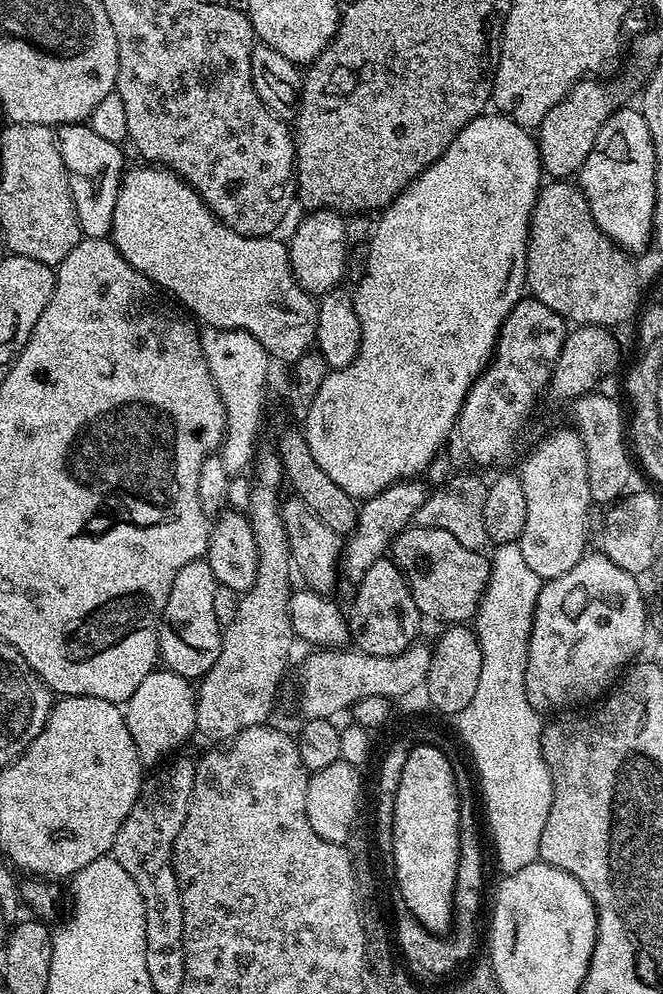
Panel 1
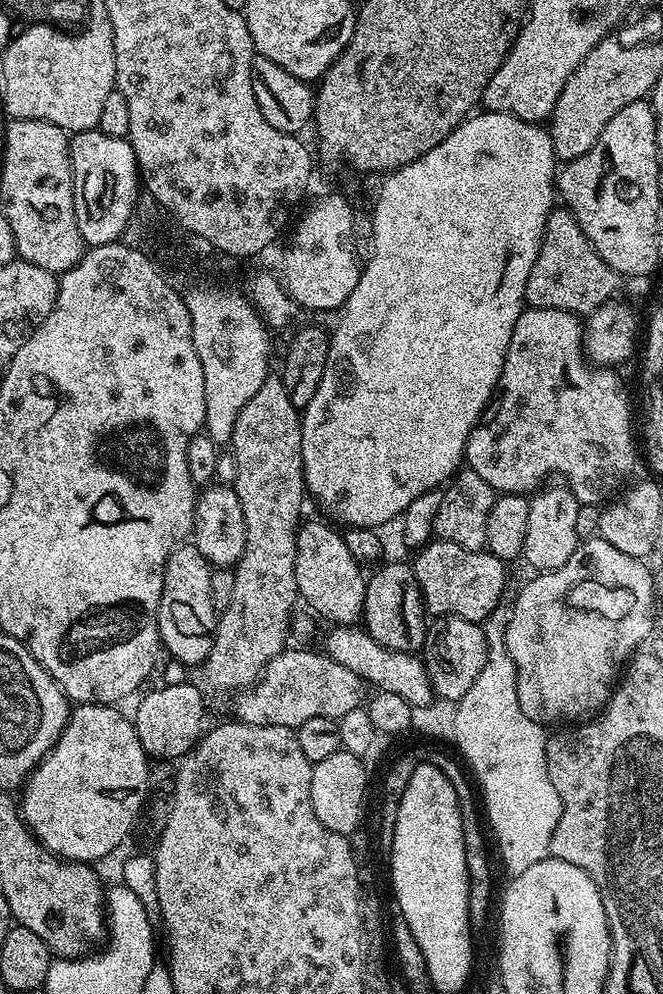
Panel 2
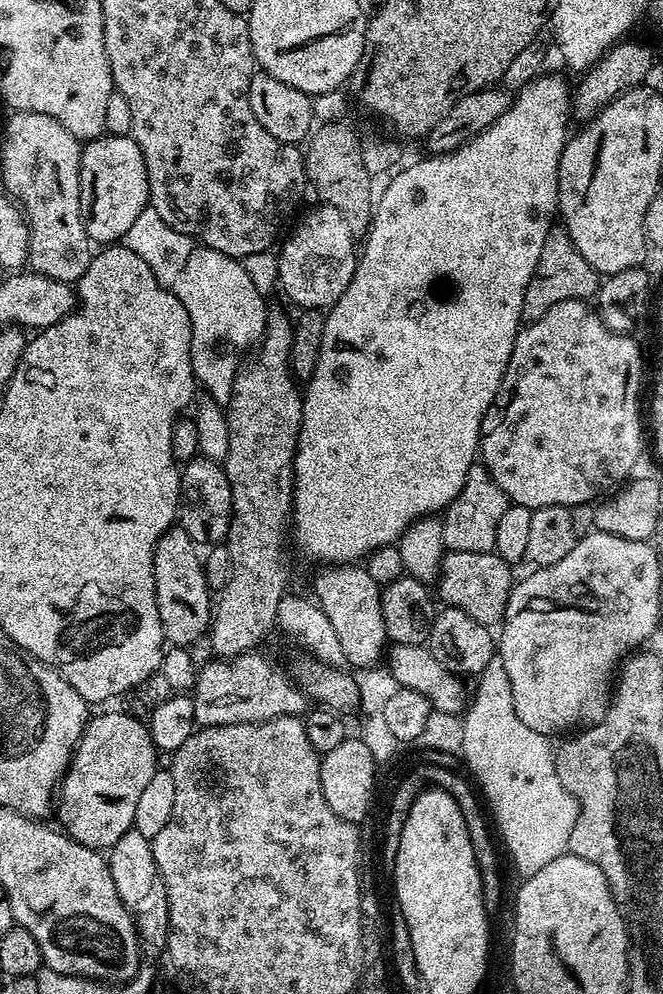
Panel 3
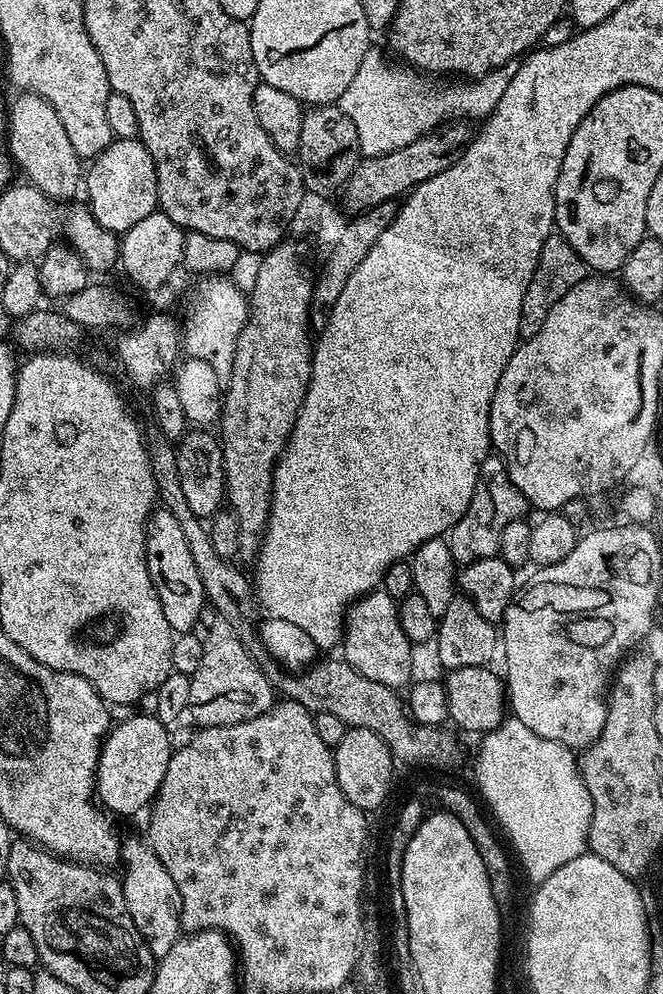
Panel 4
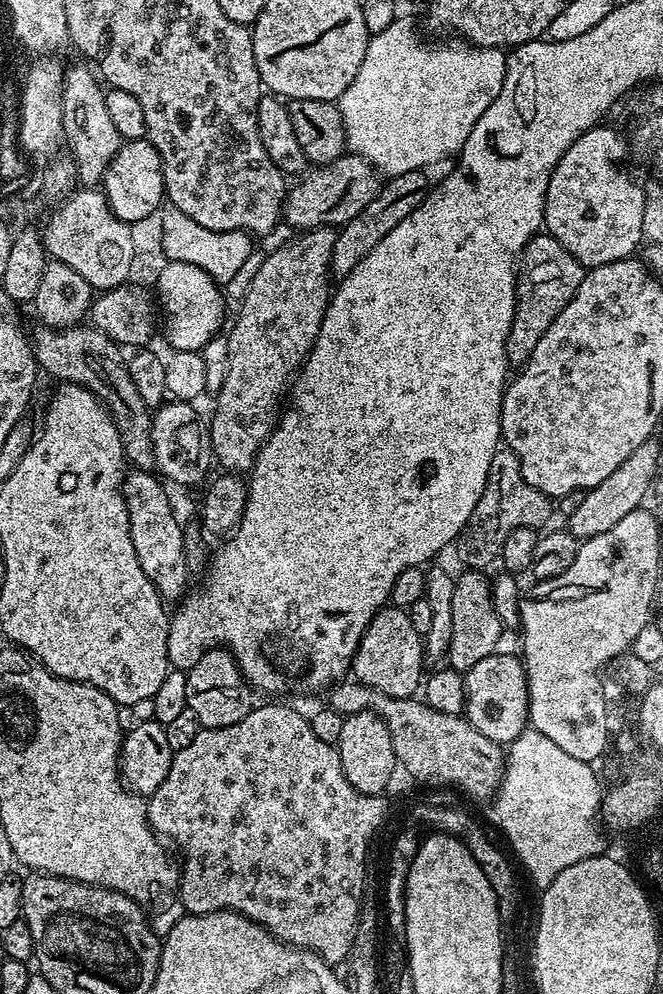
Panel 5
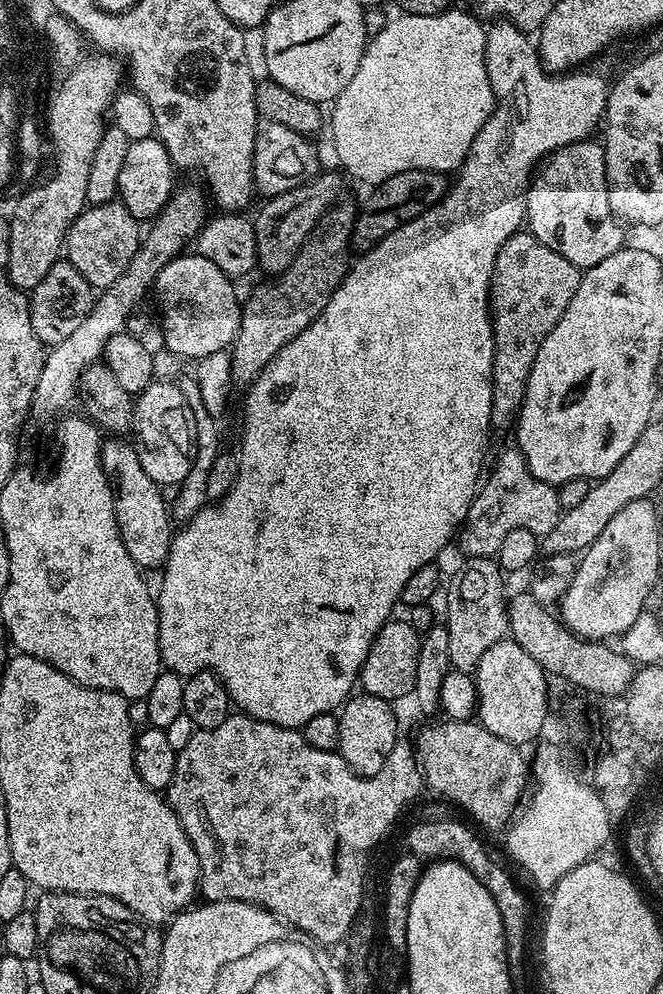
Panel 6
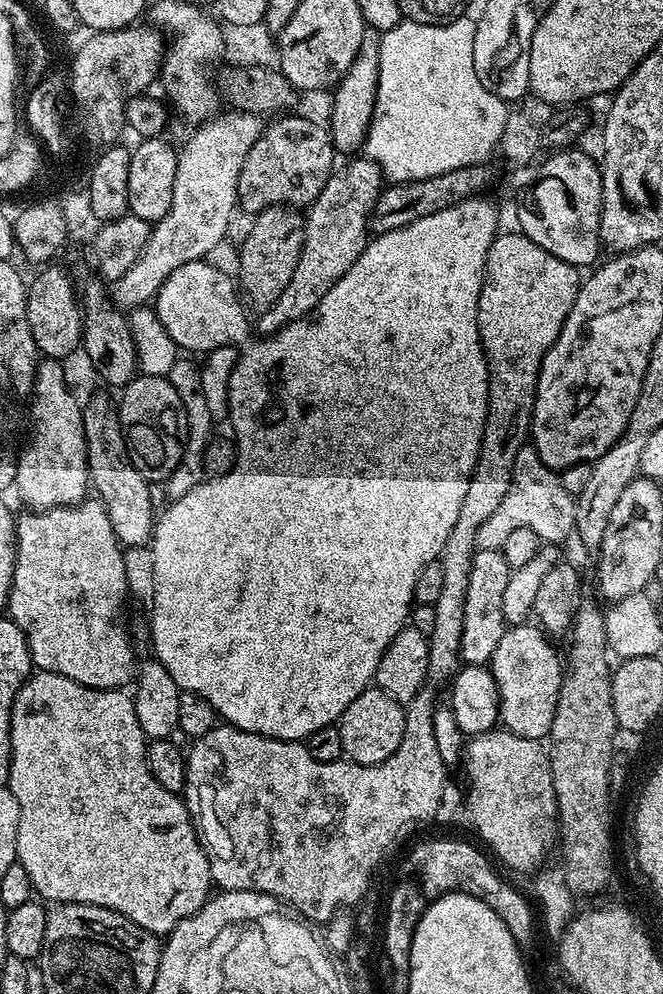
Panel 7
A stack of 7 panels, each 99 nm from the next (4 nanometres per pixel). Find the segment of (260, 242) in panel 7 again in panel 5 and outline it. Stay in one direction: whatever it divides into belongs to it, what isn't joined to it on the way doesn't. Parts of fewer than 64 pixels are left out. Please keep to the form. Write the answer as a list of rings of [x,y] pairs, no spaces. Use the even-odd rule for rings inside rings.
[[[355,154],[342,155],[334,162],[313,167],[311,171],[284,199],[283,223],[288,223],[290,227],[296,228],[295,230],[341,226],[350,222],[356,214],[370,205],[374,196],[379,194],[382,185],[381,177],[372,164]]]

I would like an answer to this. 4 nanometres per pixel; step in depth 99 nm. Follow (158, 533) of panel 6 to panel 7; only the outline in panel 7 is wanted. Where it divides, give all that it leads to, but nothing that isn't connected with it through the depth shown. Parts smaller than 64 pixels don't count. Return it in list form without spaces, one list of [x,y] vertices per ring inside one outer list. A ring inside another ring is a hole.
[[[92,396],[83,405],[84,437],[88,455],[90,488],[103,504],[114,526],[114,534],[125,549],[140,548],[149,543],[158,519],[157,509],[152,509],[153,485],[134,466],[128,443],[122,430],[117,401],[108,396]]]

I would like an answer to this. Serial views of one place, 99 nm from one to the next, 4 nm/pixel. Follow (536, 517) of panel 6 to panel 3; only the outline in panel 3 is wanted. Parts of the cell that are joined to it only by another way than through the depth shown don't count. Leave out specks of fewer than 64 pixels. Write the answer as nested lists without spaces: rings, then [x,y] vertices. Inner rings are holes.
[[[483,463],[472,464],[462,490],[442,513],[442,538],[445,549],[450,552],[493,551],[494,530],[498,530],[498,518],[506,514],[509,503],[507,494],[494,482]]]

